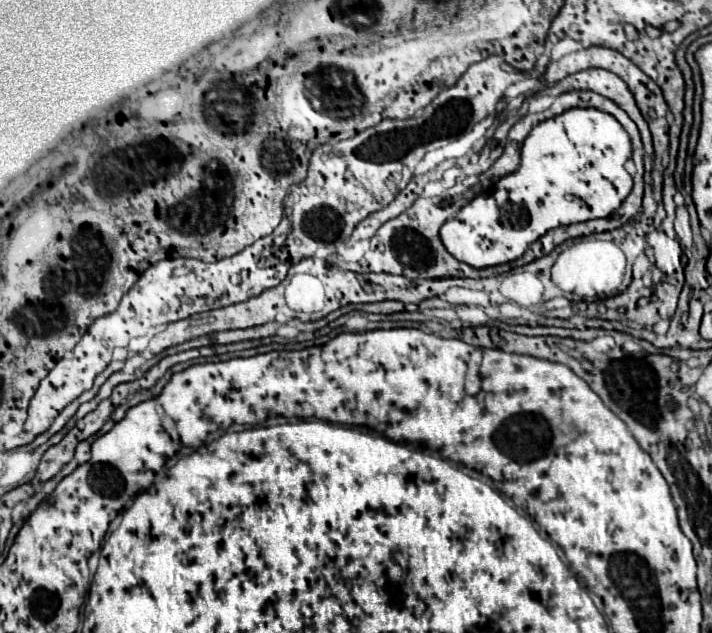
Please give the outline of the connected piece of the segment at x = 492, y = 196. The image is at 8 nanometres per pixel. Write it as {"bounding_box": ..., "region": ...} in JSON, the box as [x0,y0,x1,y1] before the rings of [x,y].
{"bounding_box":[440,108,632,268],"region":[[[596,108],[566,110],[564,114],[544,120],[532,128],[522,146],[522,162],[518,172],[500,178],[490,192],[482,192],[470,204],[466,204],[440,228],[440,238],[456,260],[474,268],[488,268],[518,260],[532,242],[552,228],[610,216],[632,190],[632,176],[624,170],[624,162],[630,156],[630,138],[616,118]]]}

